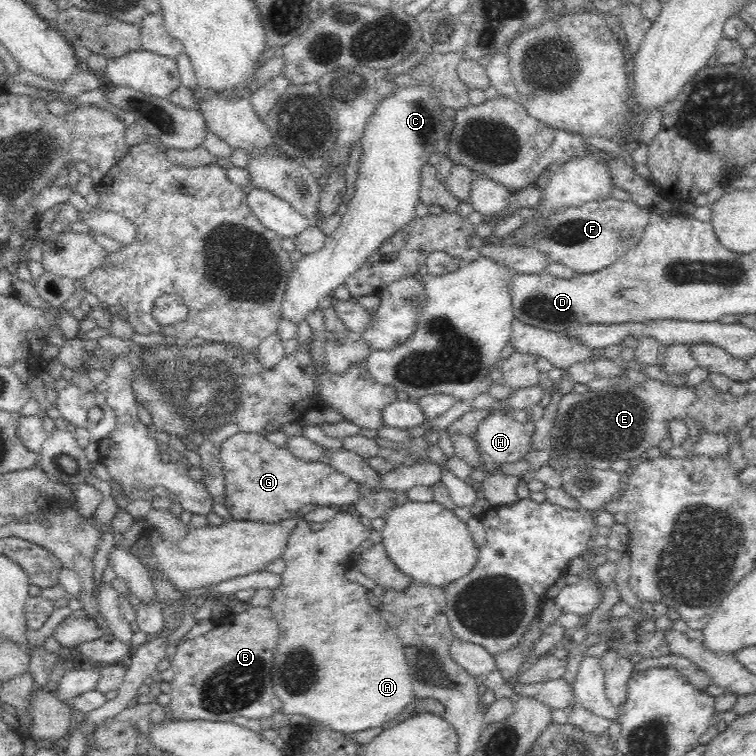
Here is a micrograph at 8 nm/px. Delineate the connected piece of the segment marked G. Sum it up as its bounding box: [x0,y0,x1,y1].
[220,433,360,523]

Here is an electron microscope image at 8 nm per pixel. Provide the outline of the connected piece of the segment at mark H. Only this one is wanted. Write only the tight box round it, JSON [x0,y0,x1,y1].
[474,410,531,466]

